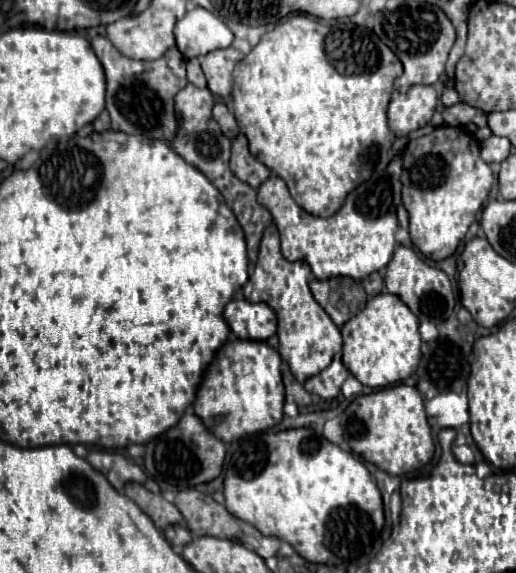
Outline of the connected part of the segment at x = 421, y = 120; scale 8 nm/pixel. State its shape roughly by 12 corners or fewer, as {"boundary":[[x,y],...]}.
{"boundary":[[429,85],[395,93],[389,129],[405,137],[425,127],[437,107]]}

